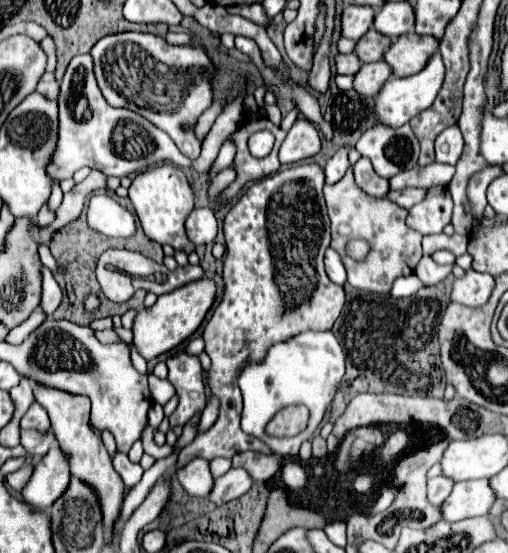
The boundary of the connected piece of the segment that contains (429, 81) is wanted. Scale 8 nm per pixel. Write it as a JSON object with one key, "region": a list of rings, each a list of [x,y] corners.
{"region":[[[434,54],[422,72],[418,72],[414,76],[406,76],[406,78],[388,80],[382,86],[380,94],[376,96],[376,118],[378,118],[378,122],[382,122],[386,126],[394,126],[394,128],[406,124],[410,118],[420,114],[422,110],[430,108],[430,104],[434,102],[436,94],[442,88],[442,82],[444,82],[444,64],[442,64],[440,54]]]}

